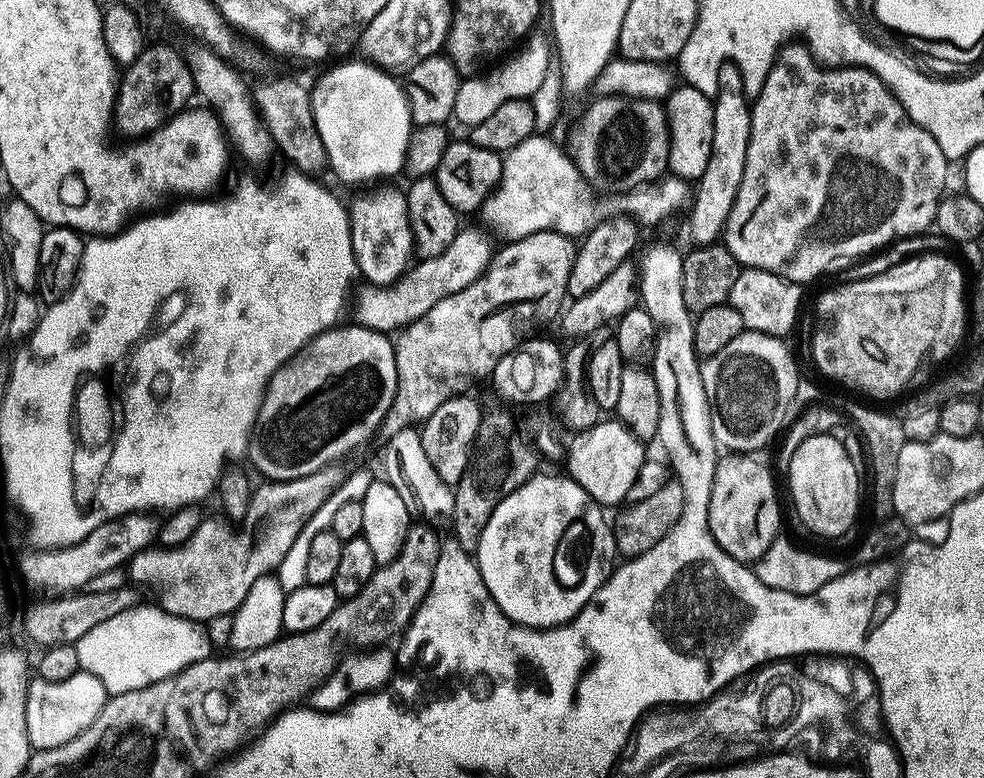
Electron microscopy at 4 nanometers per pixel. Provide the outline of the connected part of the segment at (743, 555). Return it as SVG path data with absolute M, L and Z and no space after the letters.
M724 454L714 470L714 486L710 490L708 525L714 542L730 554L730 558L755 562L778 539L780 532L780 500L776 497L776 480L772 472L752 454Z

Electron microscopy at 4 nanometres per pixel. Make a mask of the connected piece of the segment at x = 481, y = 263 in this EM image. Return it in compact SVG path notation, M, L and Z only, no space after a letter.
M467 228L457 232L454 242L450 242L450 246L442 250L442 254L413 263L392 284L365 283L364 288L356 292L356 305L352 308L356 315L355 323L361 328L372 328L376 332L395 333L405 324L422 318L422 314L426 314L426 310L430 310L430 306L434 306L442 298L477 280L492 261L494 247L492 248L491 242L482 233L474 228Z

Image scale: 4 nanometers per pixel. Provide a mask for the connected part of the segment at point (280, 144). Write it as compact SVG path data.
M288 76L277 80L268 80L265 84L255 85L254 99L256 109L266 122L274 138L279 155L285 156L292 163L291 167L305 174L320 174L328 168L326 146L322 146L322 137L318 135L318 126L314 126L314 110L309 85L299 84Z

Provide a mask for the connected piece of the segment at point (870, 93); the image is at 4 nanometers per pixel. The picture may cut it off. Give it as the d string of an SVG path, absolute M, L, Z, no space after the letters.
M788 42L781 48L780 55L777 56L762 90L754 97L754 103L751 105L745 169L737 197L734 198L733 209L730 210L724 224L722 243L730 250L730 254L734 254L734 258L741 266L773 272L784 280L791 280L793 284L807 286L811 280L818 279L835 260L852 262L857 258L867 257L877 250L883 250L906 236L927 233L936 223L936 211L945 195L944 187L948 184L948 168L950 161L942 154L942 146L938 146L938 142L934 142L931 134L910 118L910 114L900 105L895 94L872 72L855 66L842 68L821 66L803 43Z

